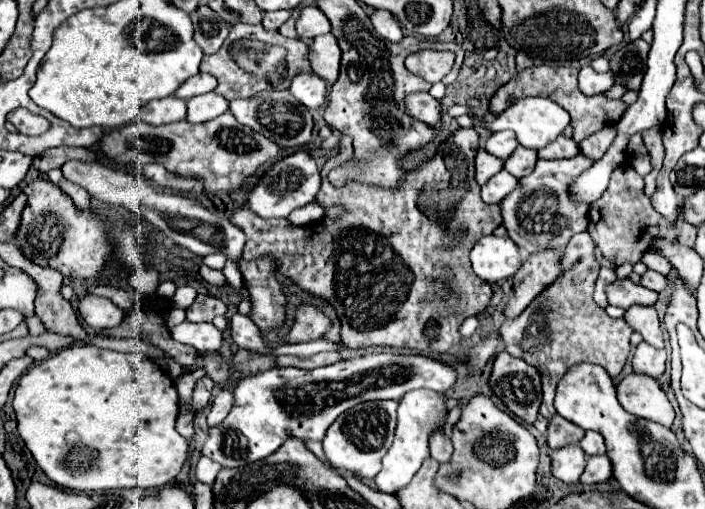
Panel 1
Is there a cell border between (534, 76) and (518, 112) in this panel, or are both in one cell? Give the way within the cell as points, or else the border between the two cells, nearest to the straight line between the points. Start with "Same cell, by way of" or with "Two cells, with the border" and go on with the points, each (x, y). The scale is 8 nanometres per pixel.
Two cells, with the border (496, 114), (501, 114), (516, 100), (532, 96), (546, 97), (552, 99), (569, 112), (571, 124)

